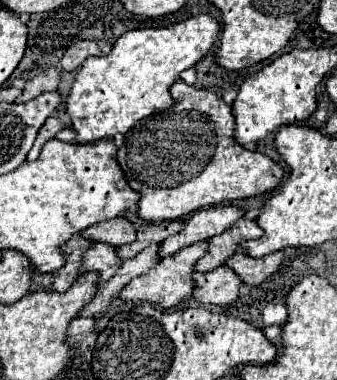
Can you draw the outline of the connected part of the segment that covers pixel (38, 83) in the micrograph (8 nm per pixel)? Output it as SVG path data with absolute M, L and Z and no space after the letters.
M50 67L50 69L42 71L34 79L26 81L26 85L22 89L22 95L16 99L16 103L26 103L26 101L32 101L34 97L38 97L46 91L56 91L58 81L60 81L60 71L56 67Z

